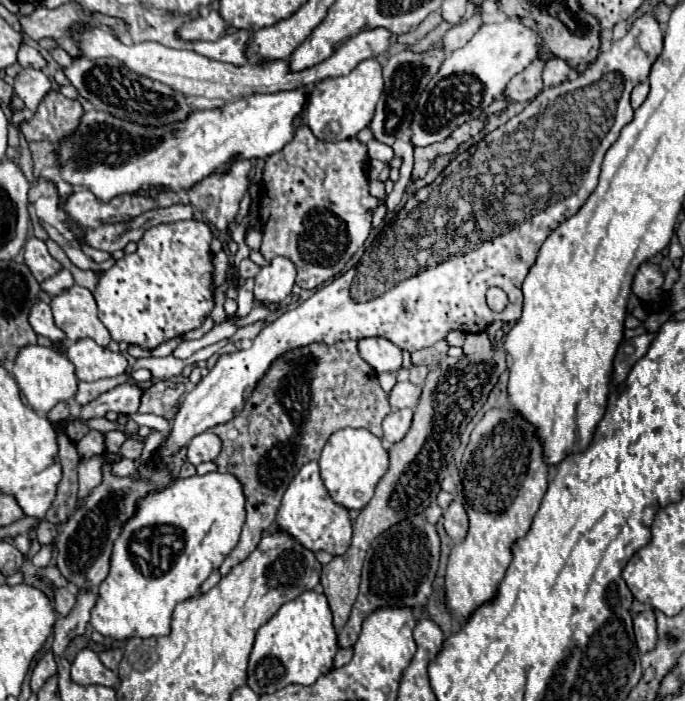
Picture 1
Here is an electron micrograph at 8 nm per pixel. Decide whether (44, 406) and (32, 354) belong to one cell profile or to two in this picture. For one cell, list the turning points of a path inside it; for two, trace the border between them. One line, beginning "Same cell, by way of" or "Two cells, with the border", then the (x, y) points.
Same cell, by way of (47, 395)

